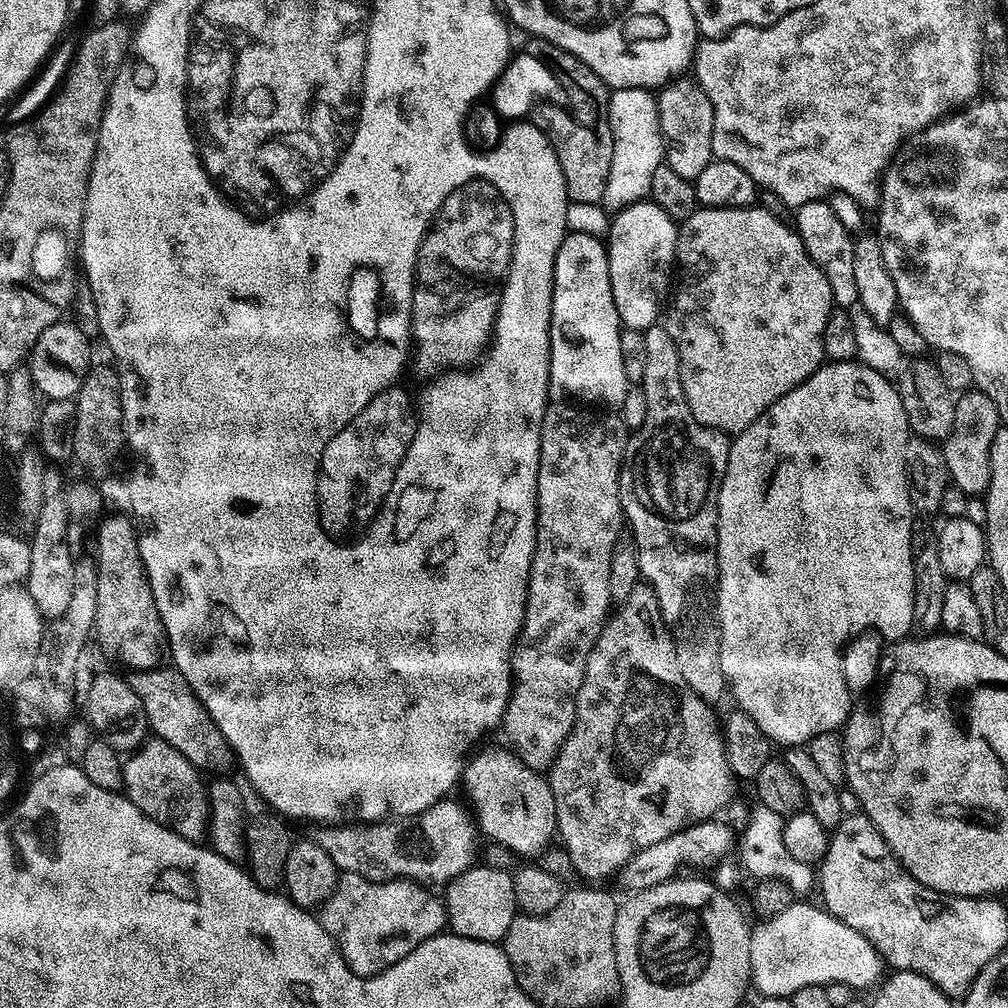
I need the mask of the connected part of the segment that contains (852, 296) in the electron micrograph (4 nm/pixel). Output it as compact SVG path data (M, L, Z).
M823 199L806 202L795 209L794 227L806 246L806 254L826 274L826 282L830 282L830 294L833 305L848 310L858 301L858 286L854 283L854 236L842 222L838 222L838 214Z

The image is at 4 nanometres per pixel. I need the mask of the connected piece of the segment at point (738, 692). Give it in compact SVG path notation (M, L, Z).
M838 360L835 362L825 362L821 364L819 370L814 374L810 374L810 378L806 378L806 382L802 382L798 386L794 386L794 390L790 390L790 394L786 394L782 398L778 398L778 402L774 402L774 406L770 406L755 422L749 426L744 432L739 433L731 441L728 450L728 465L726 466L726 474L722 478L722 486L718 494L718 542L716 543L716 572L720 576L720 589L716 592L716 616L718 627L721 632L721 664L722 674L727 680L727 687L732 690L732 696L736 699L735 707L741 712L745 712L750 718L757 723L768 736L773 745L784 744L783 746L804 746L809 740L812 740L818 734L826 734L827 732L835 732L843 729L848 723L848 715L854 707L853 694L845 694L839 684L839 678L843 674L843 668L840 667L838 657L836 655L836 645L844 640L848 632L851 631L853 624L858 621L867 622L869 624L880 624L880 628L884 628L884 639L888 642L902 641L913 631L914 618L914 553L910 546L910 530L914 519L914 509L910 502L910 490L908 489L908 475L904 469L904 447L908 445L910 439L910 429L908 419L906 418L906 410L902 406L902 398L900 397L899 387L895 383L892 384L887 375L878 370L871 369L870 366L861 362L853 362L850 360Z

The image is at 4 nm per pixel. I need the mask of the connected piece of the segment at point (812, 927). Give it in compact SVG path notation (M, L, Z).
M794 902L786 906L778 914L761 919L760 925L751 929L750 938L750 970L752 979L750 981L753 989L757 988L761 997L778 996L790 998L802 986L818 986L819 984L833 984L842 982L853 990L868 987L880 974L882 961L876 953L876 947L869 940L862 938L858 930L850 930L838 918L834 918L823 907L815 908L812 904L800 904Z

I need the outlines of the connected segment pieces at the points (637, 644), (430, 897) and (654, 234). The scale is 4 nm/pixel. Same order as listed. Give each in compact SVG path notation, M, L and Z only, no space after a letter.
M641 582L637 584L633 592L623 597L619 604L604 621L603 630L598 634L592 649L586 654L582 686L576 695L576 720L572 723L570 734L560 748L560 753L553 760L550 769L550 783L556 803L556 830L559 839L564 839L562 846L568 853L573 871L585 876L588 879L585 881L588 882L602 882L600 880L610 875L611 872L612 875L617 873L621 865L632 856L637 848L654 846L654 842L662 842L662 838L670 838L683 828L689 828L690 825L698 824L702 820L719 817L732 804L734 800L732 791L738 785L727 762L725 734L722 731L721 721L716 721L716 716L712 713L713 705L686 684L683 670L678 666L678 660L675 658L676 642L673 633L658 606L658 598L654 590L647 583Z
M346 872L337 879L336 889L328 899L319 905L318 919L355 976L376 976L406 958L422 942L445 931L443 899L432 892L435 891L414 880L367 880Z
M648 198L639 200L637 204L619 209L611 217L606 237L610 286L613 288L614 306L618 310L618 318L624 328L643 330L661 319L662 305L669 295L668 283L672 280L672 272L674 280L677 231L677 221L672 220L670 214L666 214L666 210L662 210L662 206L652 203L651 199Z

